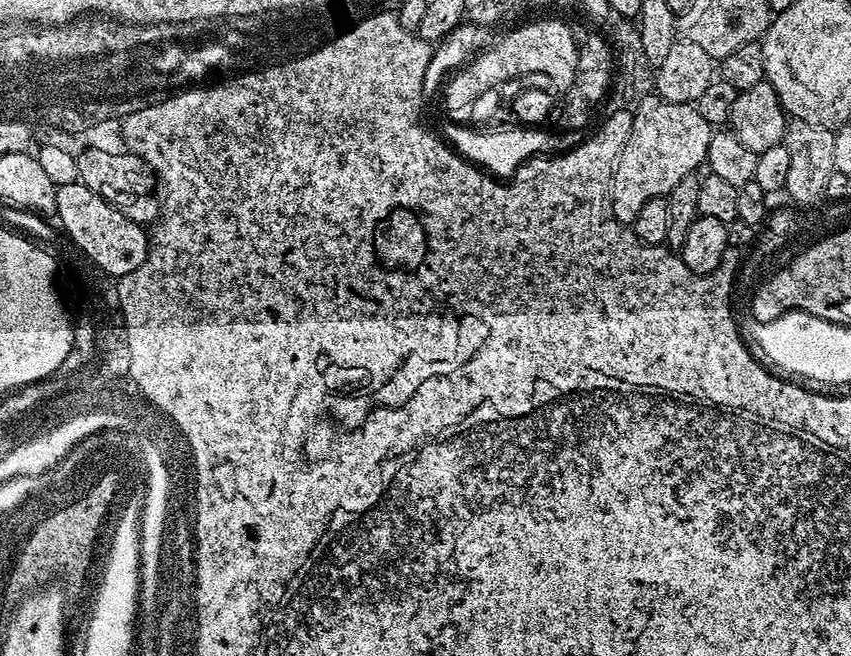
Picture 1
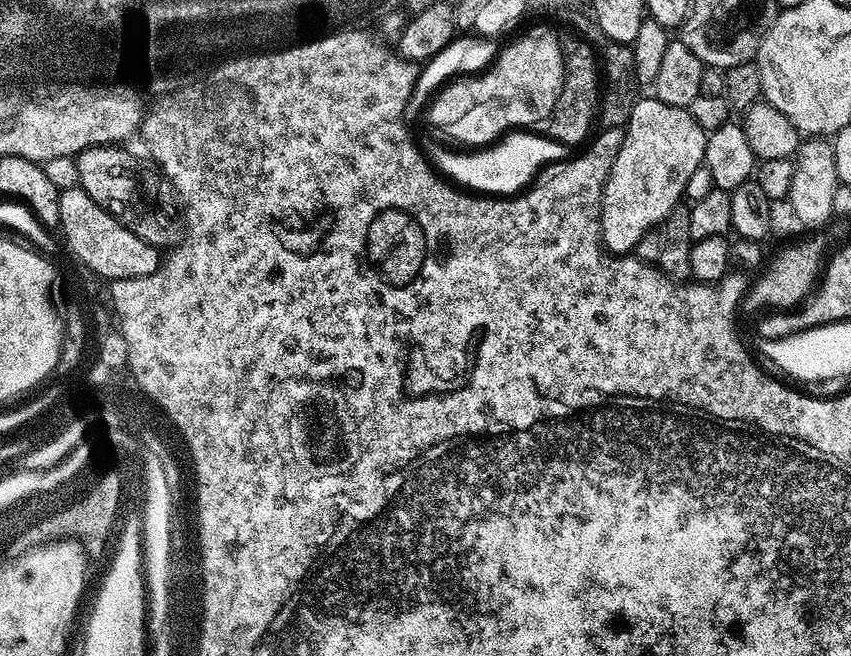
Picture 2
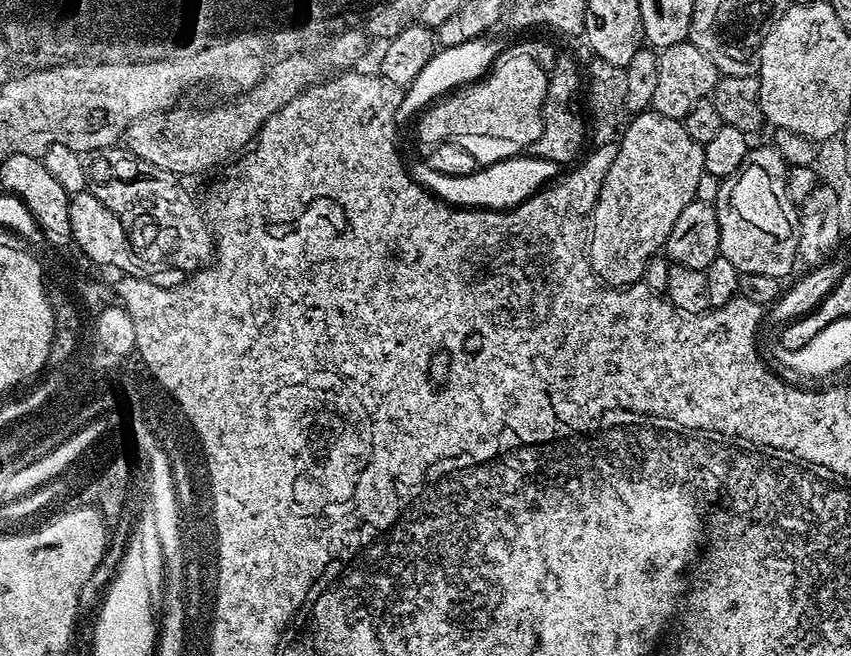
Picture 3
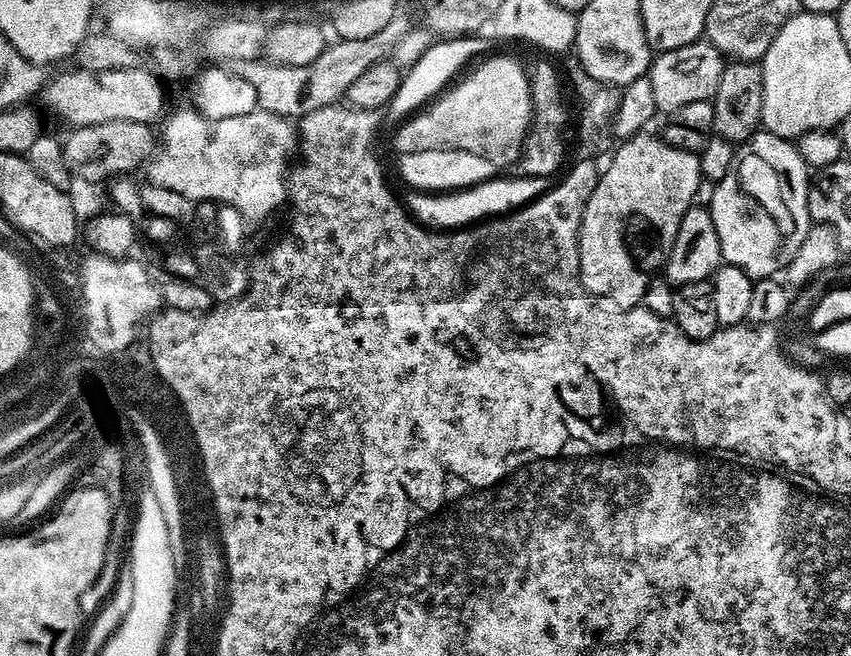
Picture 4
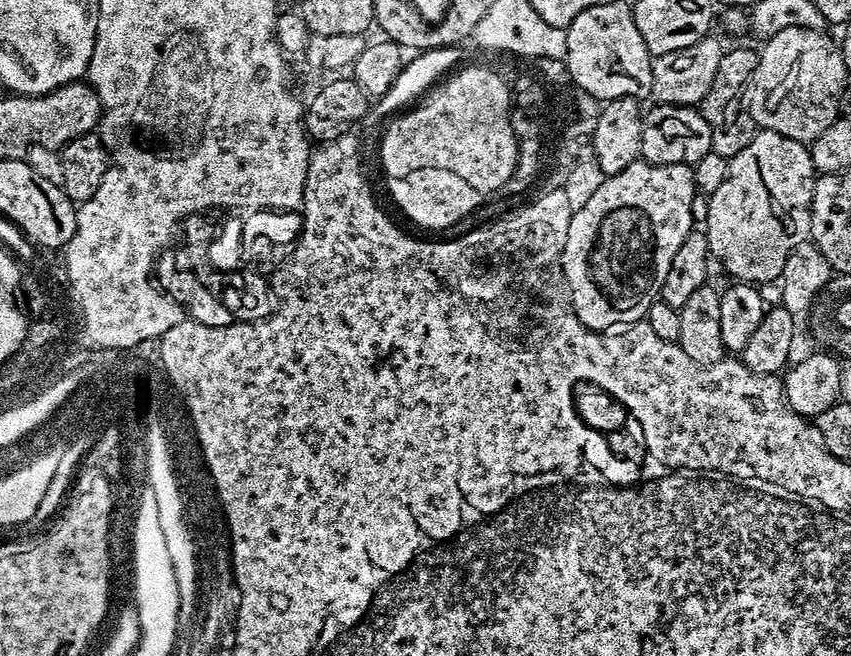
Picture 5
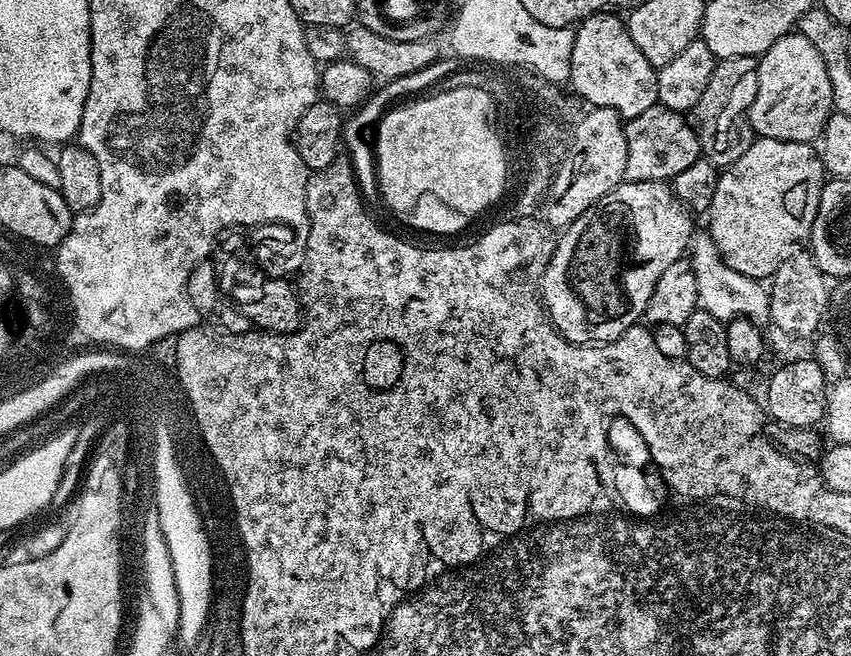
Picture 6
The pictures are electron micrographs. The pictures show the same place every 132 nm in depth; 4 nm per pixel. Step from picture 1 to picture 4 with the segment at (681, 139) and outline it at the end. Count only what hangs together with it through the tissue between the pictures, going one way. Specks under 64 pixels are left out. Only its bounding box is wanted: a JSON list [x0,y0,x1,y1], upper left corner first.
[579,135,702,310]

